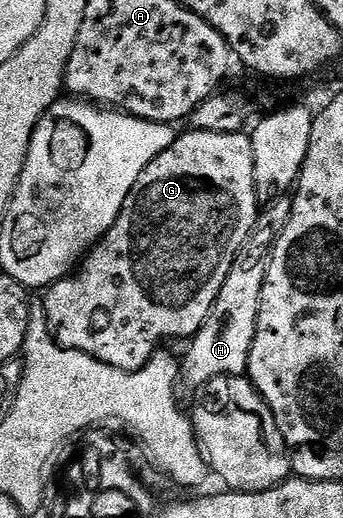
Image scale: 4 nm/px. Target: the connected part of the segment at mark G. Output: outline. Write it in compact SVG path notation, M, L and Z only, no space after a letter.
M187 129L184 135L182 132L173 141L173 145L169 145L169 149L165 149L165 153L157 156L145 169L145 173L137 177L137 185L133 185L117 221L113 221L113 225L103 234L103 238L84 255L83 262L77 270L57 281L52 287L46 288L44 295L47 296L42 296L41 302L47 314L47 327L51 331L51 336L65 349L80 351L110 367L122 371L141 370L151 360L151 356L160 350L161 345L166 344L163 343L166 339L187 341L201 330L203 322L210 317L211 310L215 308L215 302L221 293L221 285L225 285L225 277L229 277L241 245L245 245L245 241L251 236L251 230L255 228L260 210L261 200L257 197L253 181L253 145L250 134L227 134L194 129Z

